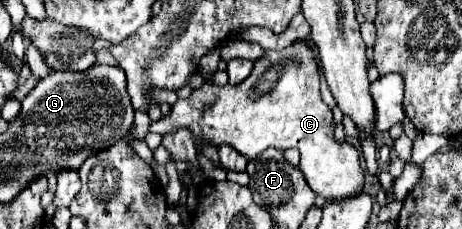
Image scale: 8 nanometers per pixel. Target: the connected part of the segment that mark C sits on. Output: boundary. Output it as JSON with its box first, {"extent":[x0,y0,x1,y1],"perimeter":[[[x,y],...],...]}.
{"extent":[150,41,364,201],"perimeter":[[[302,41],[282,51],[268,51],[238,85],[220,87],[204,83],[188,99],[176,101],[166,117],[150,123],[150,131],[160,135],[174,133],[182,127],[190,129],[196,147],[228,145],[246,159],[256,159],[268,147],[280,151],[296,147],[300,151],[300,169],[310,189],[328,201],[350,199],[364,191],[360,153],[358,149],[342,149],[348,143],[334,139],[336,125],[330,107],[320,97],[318,65]]]}

